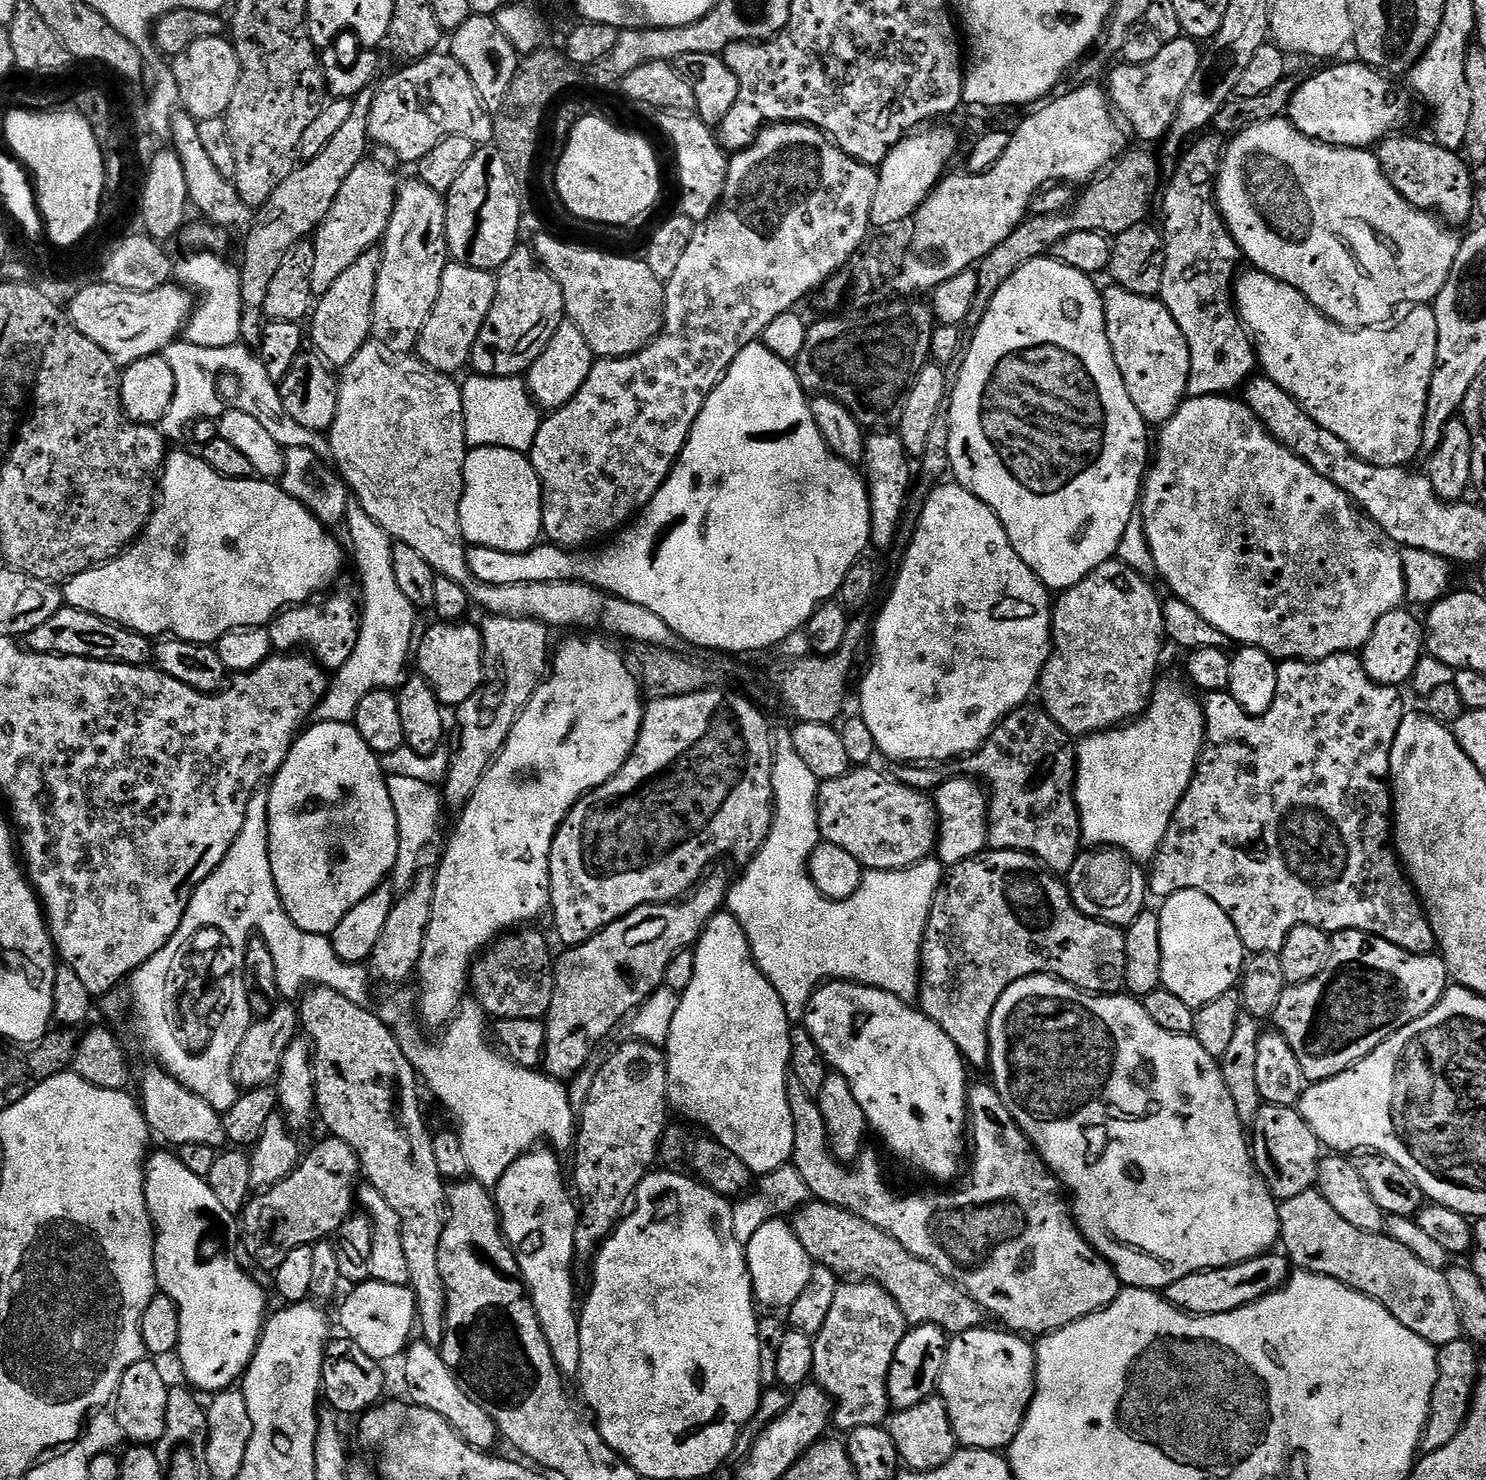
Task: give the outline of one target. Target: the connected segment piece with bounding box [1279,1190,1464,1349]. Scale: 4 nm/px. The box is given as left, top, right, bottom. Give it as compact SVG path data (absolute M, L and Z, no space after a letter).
M1318 1191L1303 1192L1279 1201L1280 1238L1289 1265L1301 1272L1313 1272L1342 1282L1358 1294L1386 1306L1410 1334L1418 1334L1437 1349L1461 1339L1464 1327L1454 1306L1450 1282L1441 1269L1426 1266L1406 1246L1394 1242L1384 1232L1357 1230L1339 1216Z

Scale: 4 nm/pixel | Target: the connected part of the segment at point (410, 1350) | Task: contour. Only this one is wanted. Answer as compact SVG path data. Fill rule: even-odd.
M416 1338L409 1343L403 1353L404 1360L404 1384L408 1387L407 1399L416 1404L419 1408L434 1410L434 1414L442 1414L450 1426L463 1438L470 1446L481 1450L492 1450L496 1440L501 1439L500 1431L496 1429L494 1418L478 1406L478 1402L470 1402L466 1398L466 1390L458 1386L450 1366L446 1366L443 1351L437 1345L427 1344L422 1338Z

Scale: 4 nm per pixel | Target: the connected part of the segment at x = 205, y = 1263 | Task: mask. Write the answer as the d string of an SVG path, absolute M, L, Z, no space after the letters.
M155 1152L147 1157L144 1166L144 1193L146 1206L152 1215L152 1227L156 1229L156 1282L159 1291L167 1294L178 1306L178 1353L183 1379L201 1393L217 1394L231 1389L248 1371L248 1364L264 1330L264 1292L258 1281L251 1280L244 1273L243 1266L228 1249L228 1240L224 1237L226 1216L207 1179L186 1170L179 1155Z

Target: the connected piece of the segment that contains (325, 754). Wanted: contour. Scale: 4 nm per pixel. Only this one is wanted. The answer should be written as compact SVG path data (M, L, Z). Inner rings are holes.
M316 722L313 728L305 727L292 741L288 757L271 781L272 788L268 794L268 853L270 854L270 870L274 874L276 889L280 895L282 906L288 917L302 930L310 934L331 937L332 932L366 898L375 888L379 888L392 875L392 867L398 858L398 818L394 814L394 802L390 802L390 790L385 772L380 768L380 757L362 742L362 734L358 734L355 723L339 724L338 722Z

